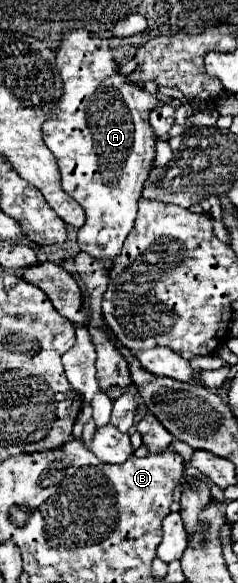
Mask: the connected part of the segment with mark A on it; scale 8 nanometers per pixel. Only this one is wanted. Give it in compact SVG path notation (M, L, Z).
M78 29L66 33L60 51L56 55L58 71L64 81L62 99L58 101L56 111L50 119L42 125L44 141L48 149L58 159L60 175L62 175L62 189L76 199L82 209L86 211L86 223L78 229L78 245L82 251L92 255L94 259L110 265L118 251L122 251L122 243L130 233L134 219L136 219L136 203L140 199L140 191L154 161L154 141L156 135L148 123L148 111L158 107L158 101L148 95L138 85L130 83L126 77L118 75L118 65L112 61L112 53L106 45L106 39Z

